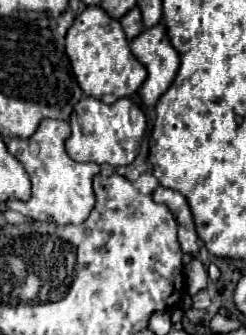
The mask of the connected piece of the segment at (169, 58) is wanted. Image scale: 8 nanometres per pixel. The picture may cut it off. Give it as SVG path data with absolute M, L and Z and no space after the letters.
M162 24L144 30L130 42L130 50L148 70L148 78L140 88L140 98L146 106L154 106L170 86L170 80L174 80L174 72L178 70L178 52L174 52Z

